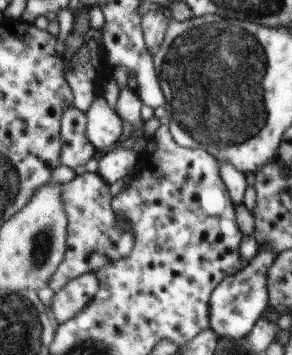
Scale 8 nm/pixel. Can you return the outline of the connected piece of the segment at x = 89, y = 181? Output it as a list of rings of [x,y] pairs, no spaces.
[[[96,171],[76,175],[71,181],[61,185],[64,212],[68,219],[67,246],[64,260],[48,284],[54,292],[64,290],[66,284],[77,279],[80,274],[95,273],[107,264],[125,259],[136,244],[131,230],[126,232],[126,228],[118,224],[116,213],[110,208],[112,196],[108,194],[106,180],[100,173]]]

